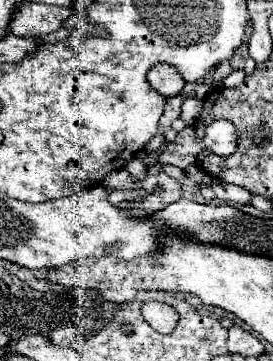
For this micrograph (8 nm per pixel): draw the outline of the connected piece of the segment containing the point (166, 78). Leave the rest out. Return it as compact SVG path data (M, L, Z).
M154 64L154 68L150 68L148 72L148 82L154 90L164 94L166 98L180 94L186 86L182 76L178 76L178 68L170 64Z

